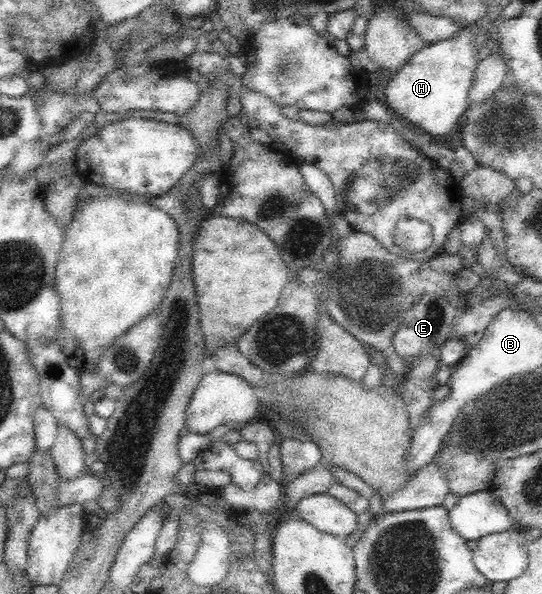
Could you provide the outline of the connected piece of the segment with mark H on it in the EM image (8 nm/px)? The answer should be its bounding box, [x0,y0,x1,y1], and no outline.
[385,26,479,136]

